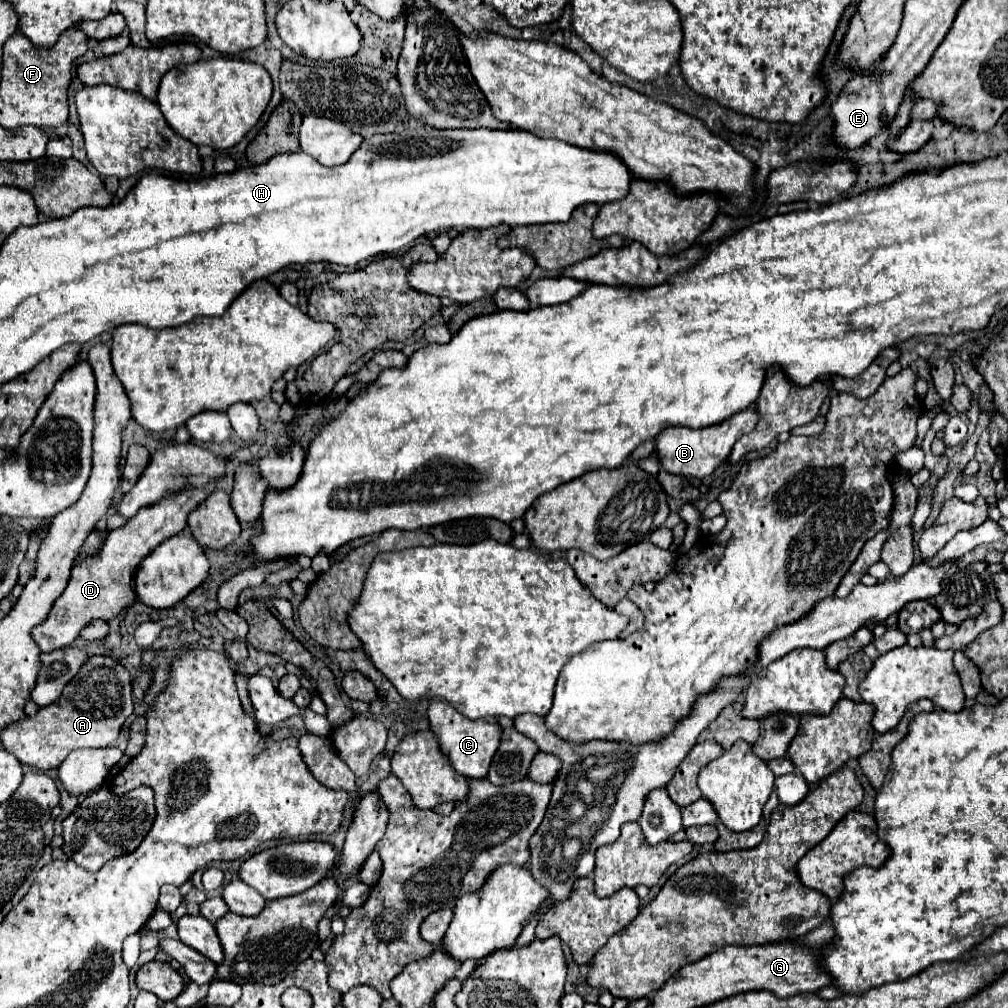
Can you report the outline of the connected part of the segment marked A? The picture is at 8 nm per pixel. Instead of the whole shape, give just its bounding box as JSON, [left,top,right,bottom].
[1,656,133,770]

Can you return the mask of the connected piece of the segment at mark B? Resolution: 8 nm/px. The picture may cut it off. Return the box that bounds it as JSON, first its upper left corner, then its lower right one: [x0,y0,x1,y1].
[657,406,759,478]

